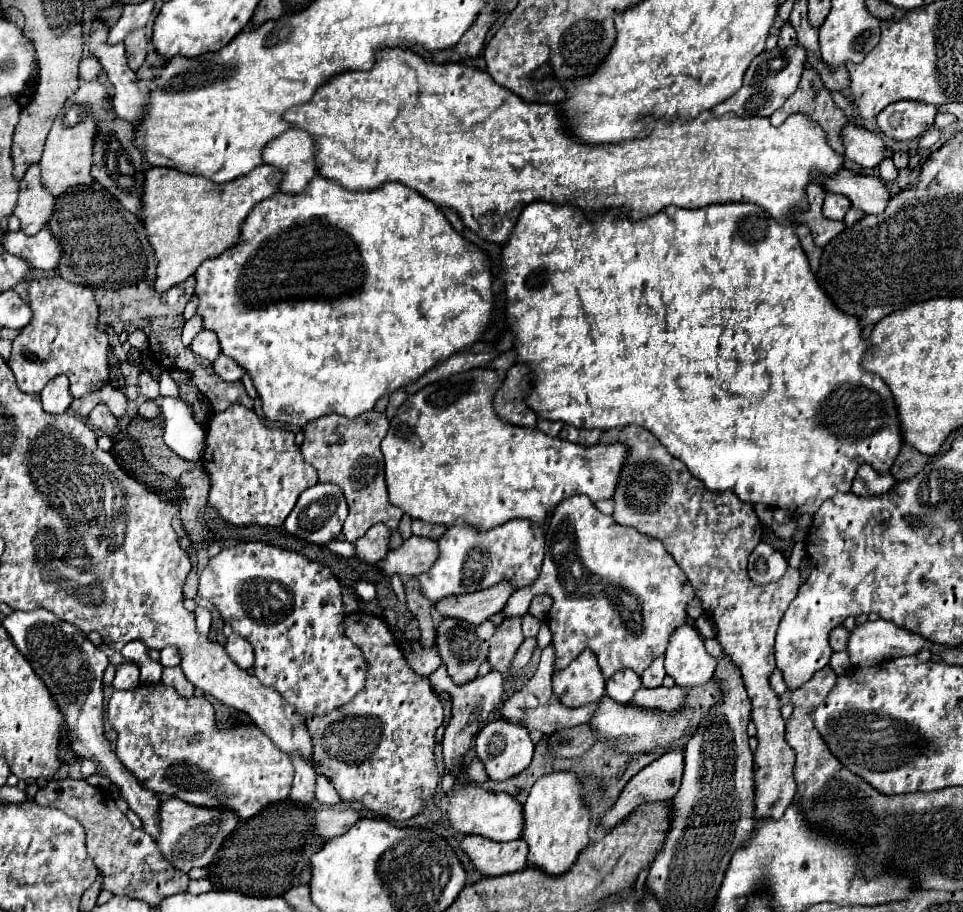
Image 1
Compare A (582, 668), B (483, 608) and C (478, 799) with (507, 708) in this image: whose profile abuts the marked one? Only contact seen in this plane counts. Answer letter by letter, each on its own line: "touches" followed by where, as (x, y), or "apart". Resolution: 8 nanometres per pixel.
A: touches (559, 699)
B: apart
C: apart

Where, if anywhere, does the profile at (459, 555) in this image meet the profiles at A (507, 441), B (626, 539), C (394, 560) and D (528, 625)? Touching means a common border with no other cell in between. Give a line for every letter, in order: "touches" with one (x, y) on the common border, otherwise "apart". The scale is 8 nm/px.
A: touches (495, 526)
B: touches (541, 564)
C: touches (433, 564)
D: apart

